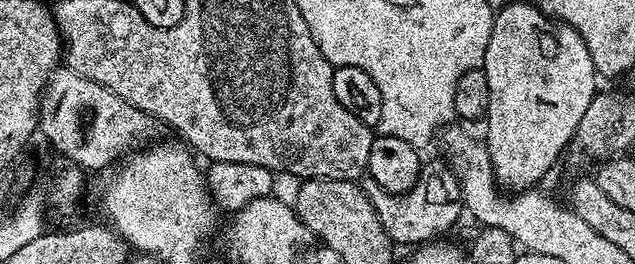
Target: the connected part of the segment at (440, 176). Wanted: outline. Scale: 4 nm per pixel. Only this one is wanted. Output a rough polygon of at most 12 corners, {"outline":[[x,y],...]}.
{"outline":[[425,161],[405,194],[362,182],[389,242],[415,248],[462,214],[447,161]]}

